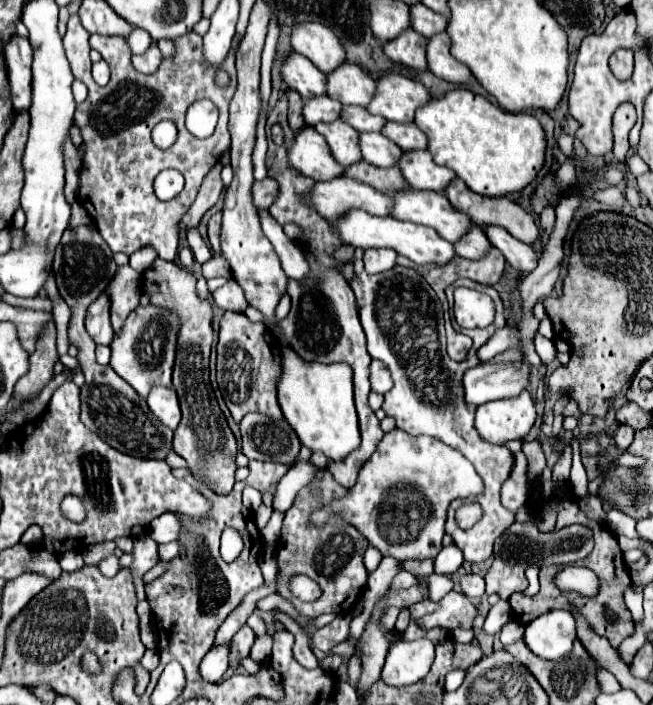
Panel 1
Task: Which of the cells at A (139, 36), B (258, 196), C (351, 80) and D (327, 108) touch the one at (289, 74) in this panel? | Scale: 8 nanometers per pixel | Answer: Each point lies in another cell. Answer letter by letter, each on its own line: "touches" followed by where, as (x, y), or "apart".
A: apart
B: apart
C: touches (324, 84)
D: touches (315, 96)

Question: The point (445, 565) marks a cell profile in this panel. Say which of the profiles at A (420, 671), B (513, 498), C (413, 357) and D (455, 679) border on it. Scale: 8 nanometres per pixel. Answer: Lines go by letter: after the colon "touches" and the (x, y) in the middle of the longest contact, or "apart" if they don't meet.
A: apart
B: apart
C: touches (460, 550)
D: apart

